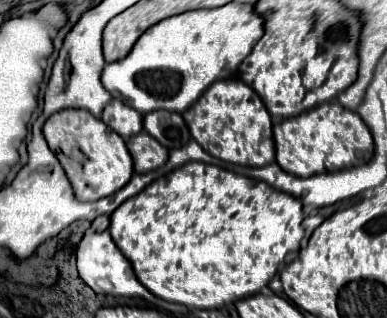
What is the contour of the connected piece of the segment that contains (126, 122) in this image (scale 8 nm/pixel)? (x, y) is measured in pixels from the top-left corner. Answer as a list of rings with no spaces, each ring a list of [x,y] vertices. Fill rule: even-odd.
[[[112,99],[106,105],[106,109],[102,111],[102,121],[124,139],[130,139],[132,135],[138,135],[138,131],[142,131],[142,113],[122,103],[120,99]]]

